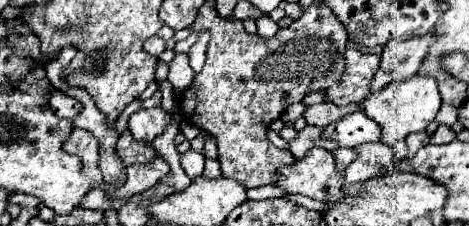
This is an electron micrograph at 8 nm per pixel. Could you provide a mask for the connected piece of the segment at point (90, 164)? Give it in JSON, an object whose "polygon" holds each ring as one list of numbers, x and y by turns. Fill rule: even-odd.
{"polygon":[[73,129,69,141,65,141,63,149,71,151,73,155,79,155,83,173,87,173,87,177,91,177,93,189,101,187,103,177,99,171,99,141,93,137,93,133,85,131,85,129]]}

